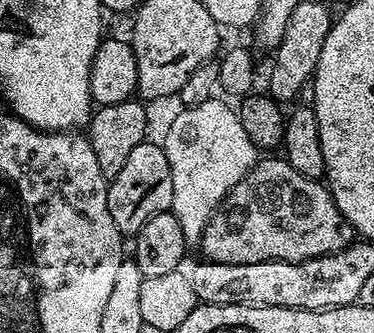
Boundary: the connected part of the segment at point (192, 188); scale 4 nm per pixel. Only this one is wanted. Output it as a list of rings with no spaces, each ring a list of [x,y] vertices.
[[[222,98],[201,101],[201,105],[183,107],[180,115],[167,127],[161,146],[173,173],[173,205],[170,212],[181,224],[188,245],[198,244],[209,217],[221,201],[249,173],[257,161],[257,148],[245,134],[236,108]]]

